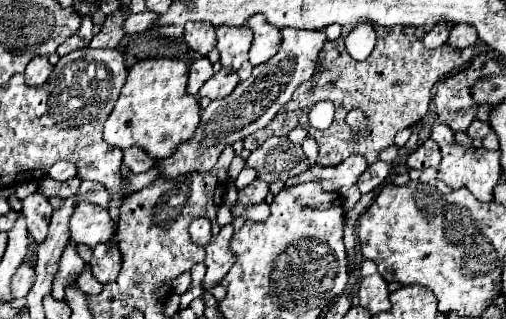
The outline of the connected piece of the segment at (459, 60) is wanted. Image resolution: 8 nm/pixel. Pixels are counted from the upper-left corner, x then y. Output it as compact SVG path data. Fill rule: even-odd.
M344 27L340 39L325 43L318 57L316 75L312 75L312 79L308 79L294 91L292 99L284 105L284 111L280 111L280 115L276 115L276 119L272 119L272 123L268 123L264 131L256 131L248 139L244 139L244 149L254 151L268 137L288 135L292 129L304 127L308 135L318 141L318 165L332 167L342 163L350 155L362 155L366 157L368 165L372 165L380 159L380 153L386 147L394 145L394 135L400 129L412 127L426 115L434 83L446 73L466 67L474 57L474 47L452 49L444 45L440 49L426 49L416 35L406 35L402 27L390 27L376 31L378 41L374 51L366 61L356 61L350 57L344 45L348 33L350 27ZM320 101L332 101L336 105L334 123L326 131L318 131L308 125L308 111ZM354 107L362 109L368 117L368 127L362 135L352 135L344 121L346 113Z

